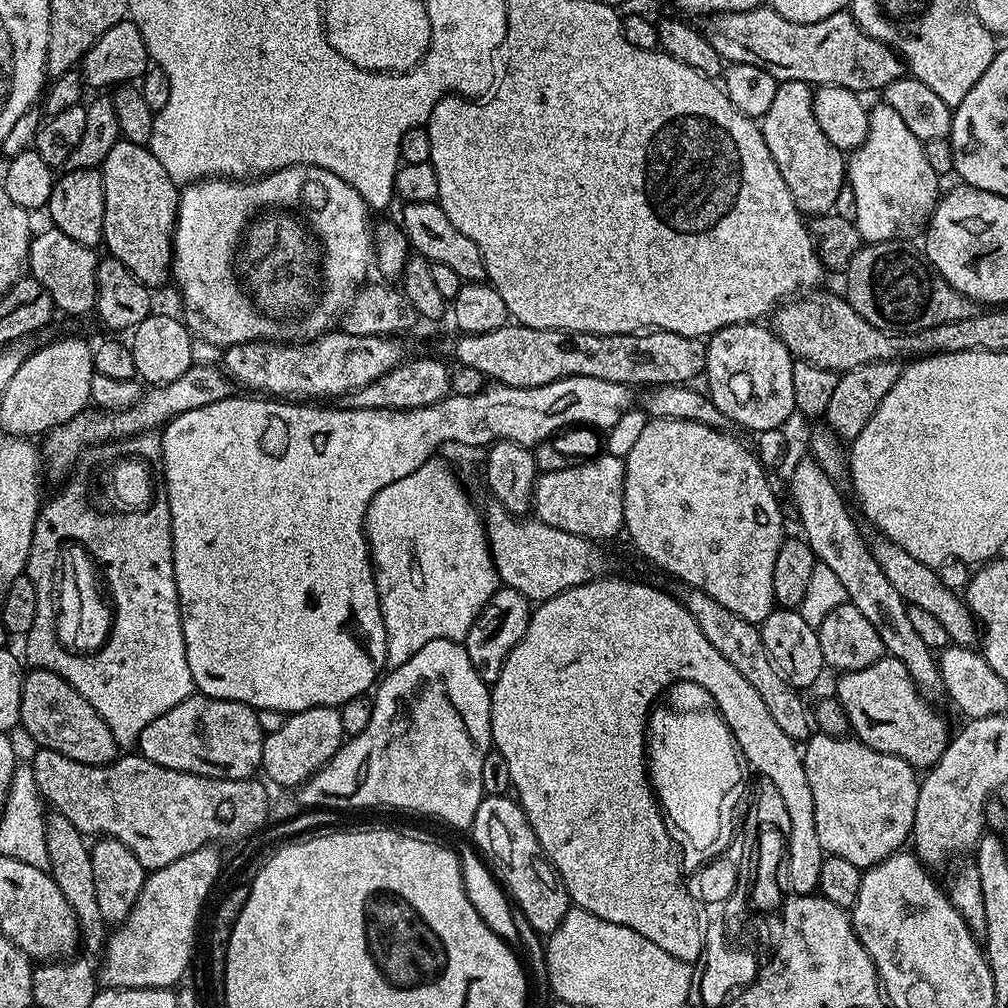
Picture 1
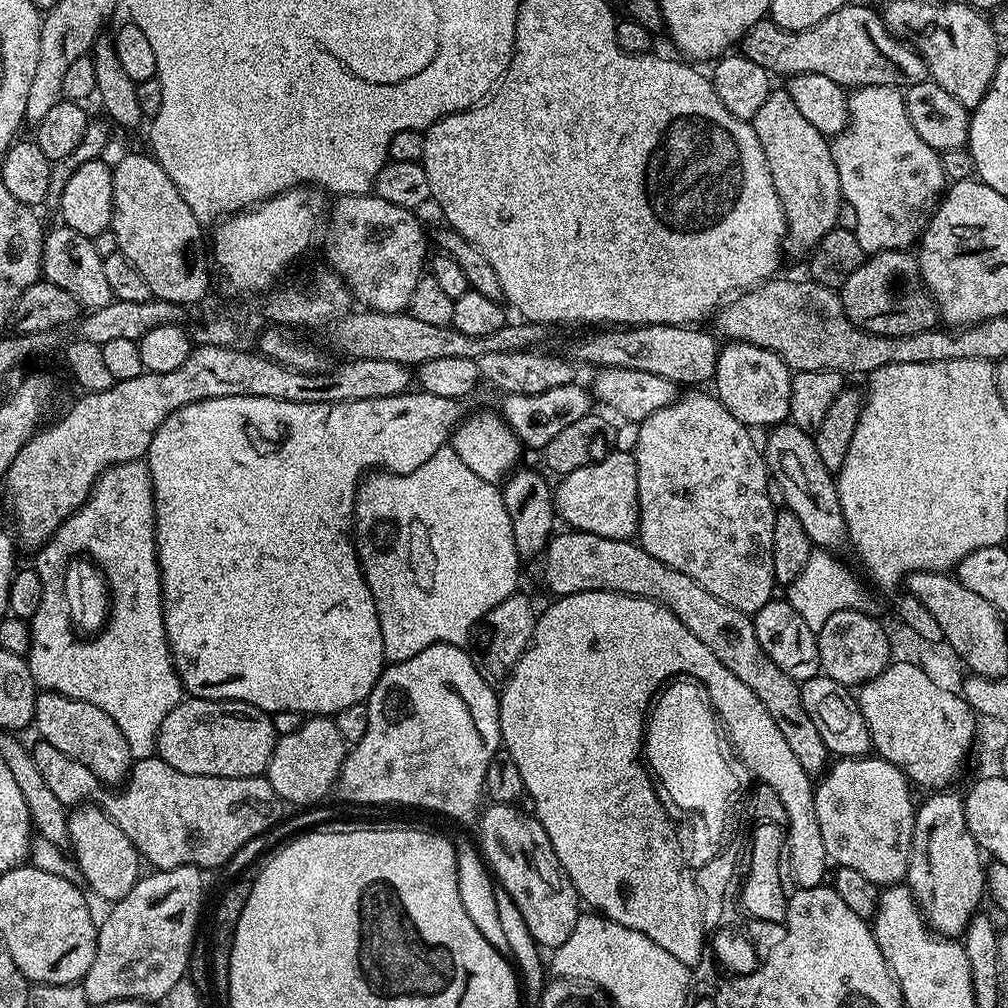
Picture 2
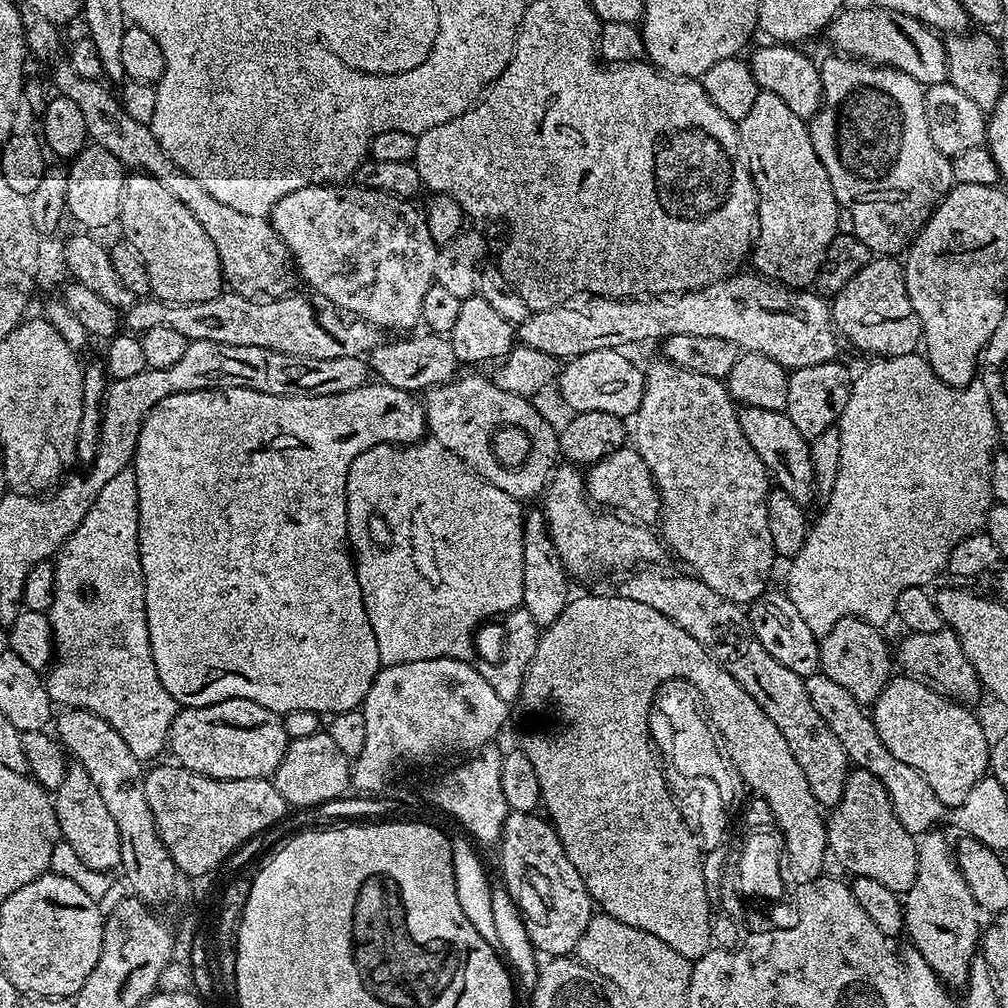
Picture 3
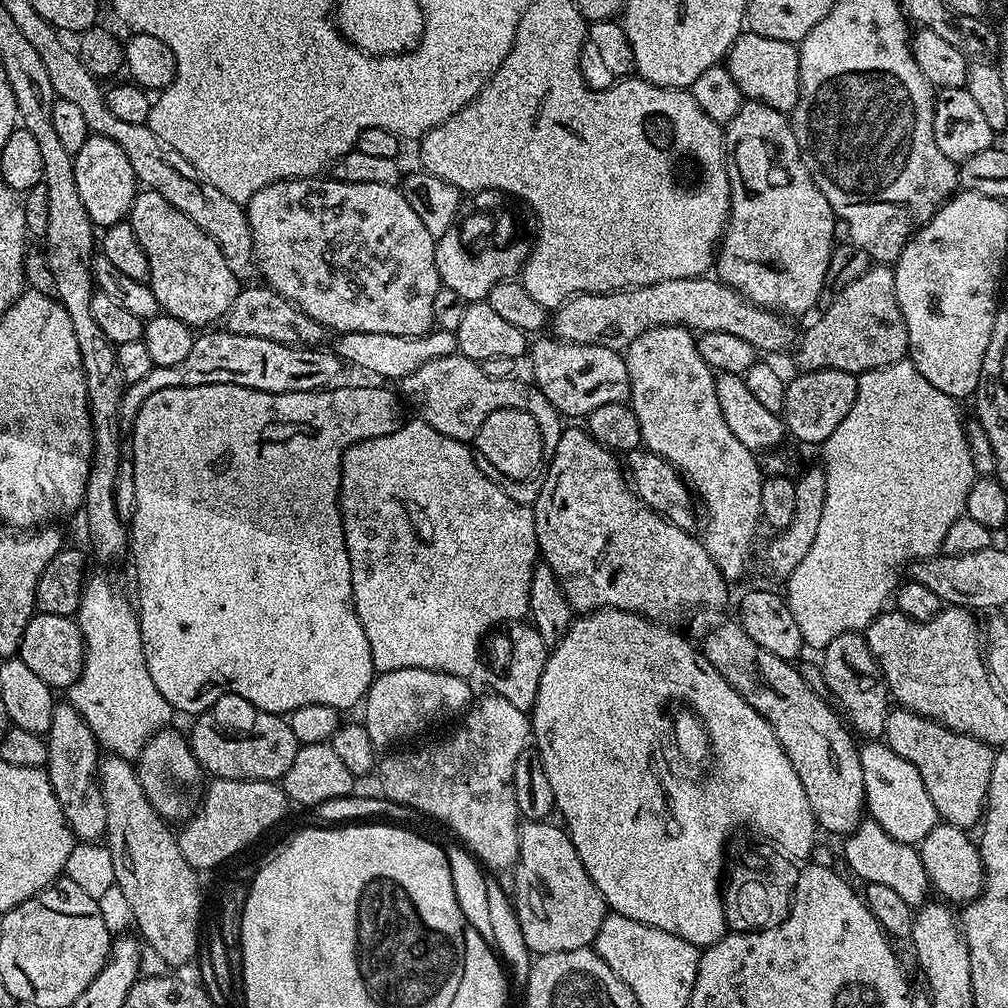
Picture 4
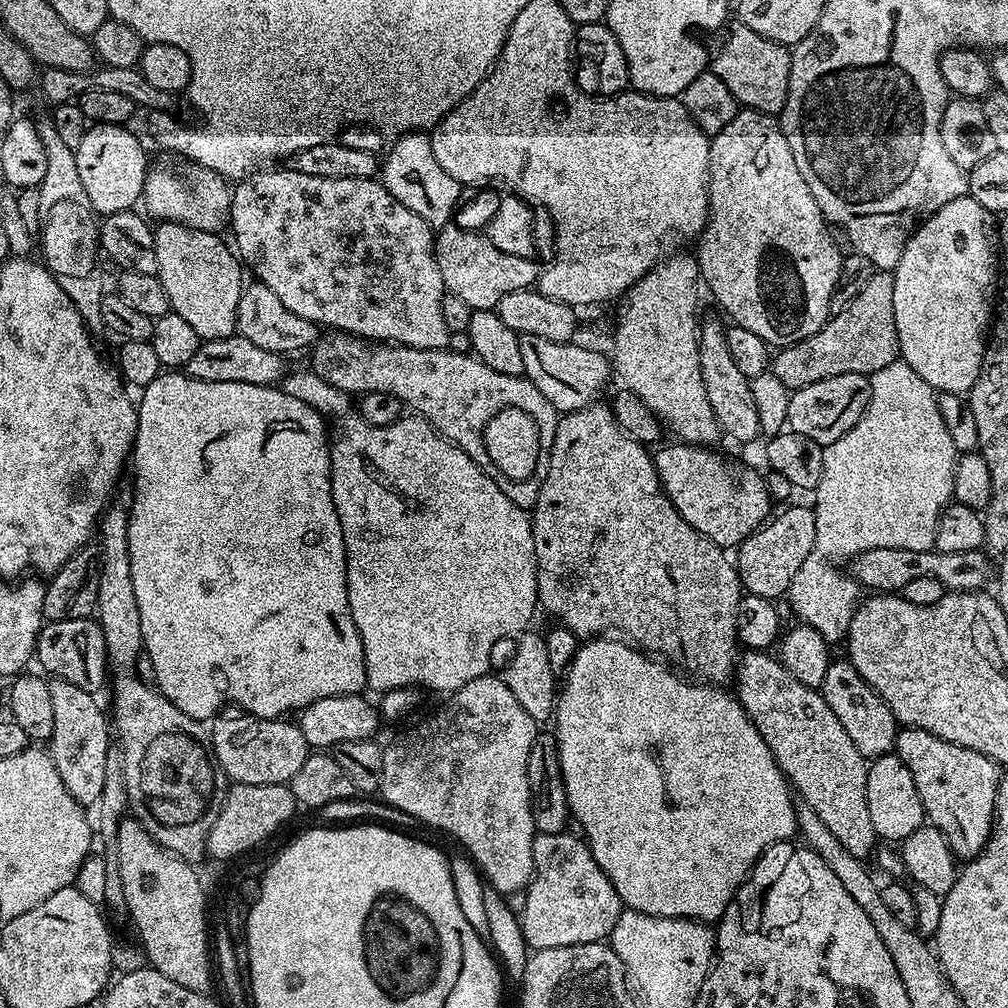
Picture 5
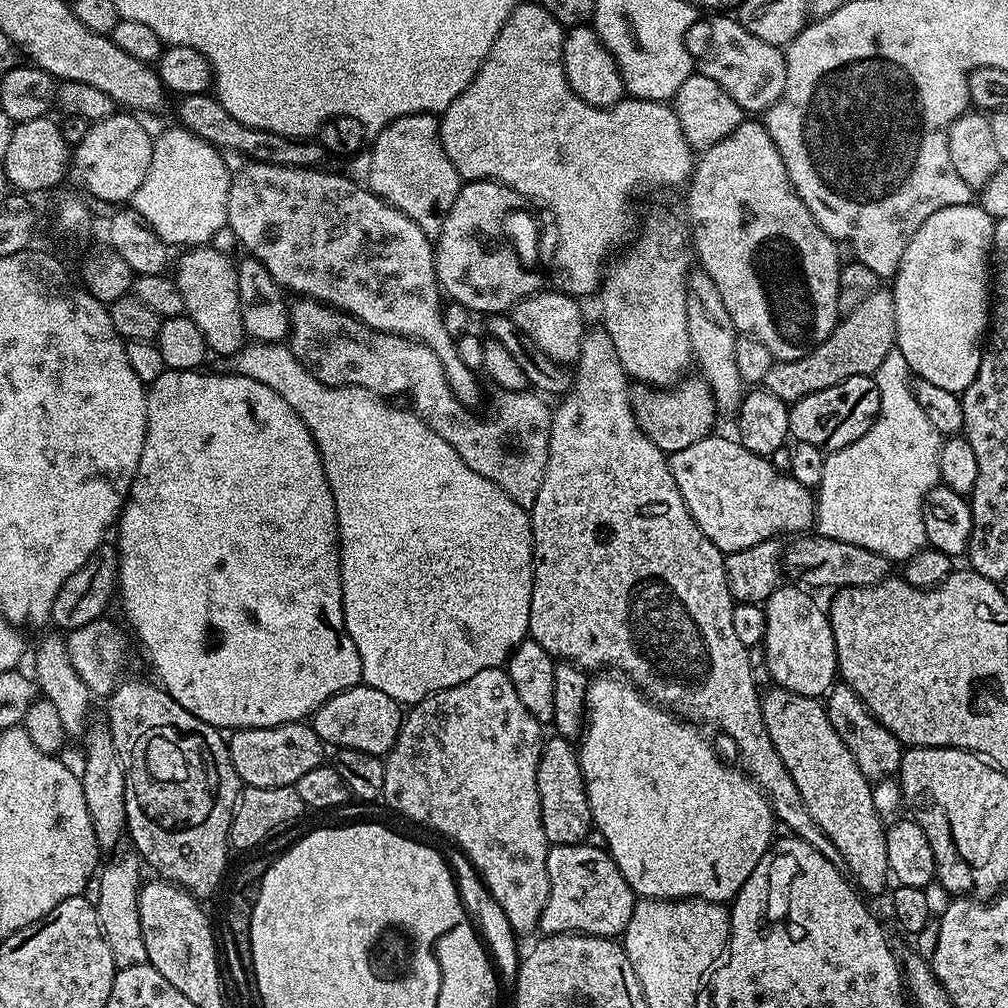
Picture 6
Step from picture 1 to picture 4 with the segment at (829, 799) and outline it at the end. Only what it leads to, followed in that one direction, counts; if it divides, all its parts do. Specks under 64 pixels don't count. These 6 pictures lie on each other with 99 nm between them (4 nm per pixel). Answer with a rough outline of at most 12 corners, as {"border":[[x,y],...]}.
{"border":[[861,819],[843,844],[860,882],[890,886],[913,910],[929,899],[919,851]]}

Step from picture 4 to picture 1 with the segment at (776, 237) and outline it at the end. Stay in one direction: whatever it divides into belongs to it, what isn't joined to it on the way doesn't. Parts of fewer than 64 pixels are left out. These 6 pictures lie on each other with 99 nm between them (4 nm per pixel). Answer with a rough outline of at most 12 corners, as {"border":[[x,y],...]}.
{"border":[[781,80],[760,133],[805,217],[831,213],[846,156],[813,85]]}

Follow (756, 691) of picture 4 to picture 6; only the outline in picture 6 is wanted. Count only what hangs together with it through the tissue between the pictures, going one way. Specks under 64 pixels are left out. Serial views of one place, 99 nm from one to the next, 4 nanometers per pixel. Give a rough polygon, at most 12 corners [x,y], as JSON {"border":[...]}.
{"border":[[764,692],[766,734],[865,897],[890,884],[873,785],[815,696]]}

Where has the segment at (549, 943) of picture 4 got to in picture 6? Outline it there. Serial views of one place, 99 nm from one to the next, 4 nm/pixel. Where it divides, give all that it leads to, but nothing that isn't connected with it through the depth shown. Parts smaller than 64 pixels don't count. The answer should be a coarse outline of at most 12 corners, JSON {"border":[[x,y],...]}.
{"border":[[551,845],[541,933],[623,937],[638,897],[603,847]]}

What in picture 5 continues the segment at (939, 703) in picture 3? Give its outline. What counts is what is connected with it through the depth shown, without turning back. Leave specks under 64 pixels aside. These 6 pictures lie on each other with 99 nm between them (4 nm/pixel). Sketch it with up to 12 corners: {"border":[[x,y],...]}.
{"border":[[907,726],[894,752],[961,861],[983,850],[1001,765]]}

